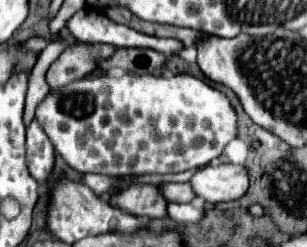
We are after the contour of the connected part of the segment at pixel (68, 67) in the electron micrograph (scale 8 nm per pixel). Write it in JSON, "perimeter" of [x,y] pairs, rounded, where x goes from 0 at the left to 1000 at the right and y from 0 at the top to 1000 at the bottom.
{"perimeter":[[[254,174],[235,198],[215,198],[150,287],[150,328],[163,352],[202,352],[228,328],[267,320],[274,304],[300,296],[319,271],[326,239],[345,239],[378,206],[365,182],[287,182],[287,174]]]}

